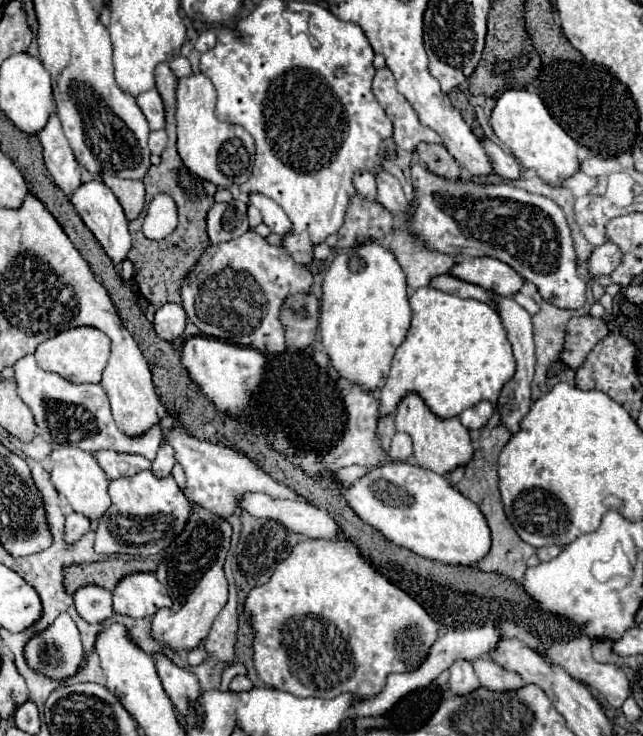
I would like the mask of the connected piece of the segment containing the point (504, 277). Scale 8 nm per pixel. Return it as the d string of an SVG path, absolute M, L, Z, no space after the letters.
M466 258L452 266L450 276L470 284L478 284L506 298L514 296L524 284L524 280L508 264L496 258Z

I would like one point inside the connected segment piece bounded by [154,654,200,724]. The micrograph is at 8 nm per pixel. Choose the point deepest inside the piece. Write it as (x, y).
(181, 685)

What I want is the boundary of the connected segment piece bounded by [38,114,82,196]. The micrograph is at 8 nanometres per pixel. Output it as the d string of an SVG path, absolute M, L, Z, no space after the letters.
M56 114L50 116L46 128L38 134L40 144L44 148L44 162L48 172L52 174L56 186L66 194L72 196L72 192L80 186L80 164L74 158L74 152L62 132L60 120Z

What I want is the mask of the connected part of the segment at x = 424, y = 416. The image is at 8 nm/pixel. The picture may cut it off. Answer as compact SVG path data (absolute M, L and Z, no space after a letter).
M410 394L400 402L394 416L394 424L398 432L406 432L412 438L416 464L422 468L430 468L436 474L444 476L460 466L466 466L466 462L470 462L470 454L474 454L470 434L462 426L462 422L458 418L448 418L448 420L434 418L434 414L426 408L422 398L418 398L416 394Z

